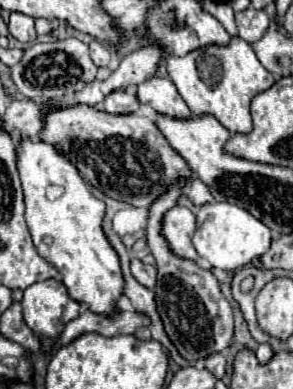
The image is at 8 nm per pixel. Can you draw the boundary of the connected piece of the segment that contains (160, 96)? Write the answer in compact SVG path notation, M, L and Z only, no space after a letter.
M151 77L137 85L137 97L141 103L151 105L157 113L165 113L177 119L187 119L191 117L191 109L185 105L181 99L177 87L173 85L171 79L167 77Z

